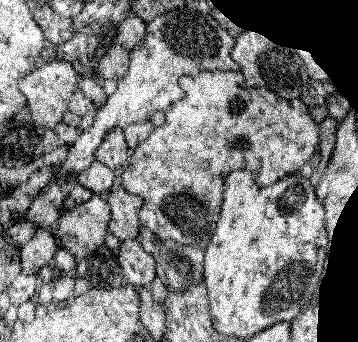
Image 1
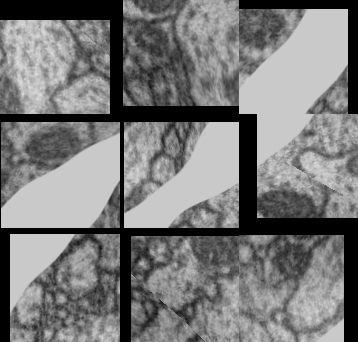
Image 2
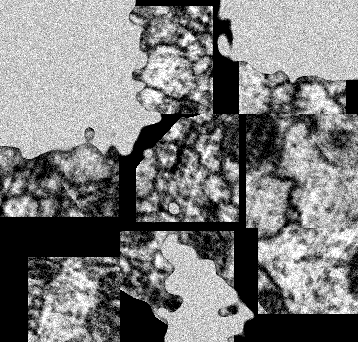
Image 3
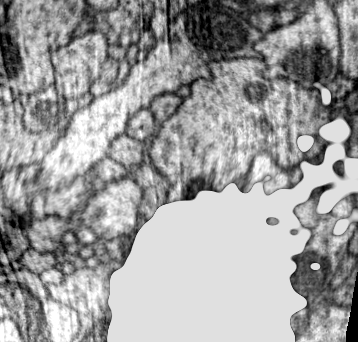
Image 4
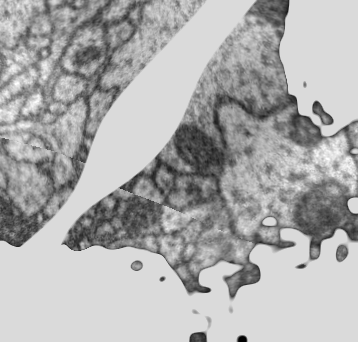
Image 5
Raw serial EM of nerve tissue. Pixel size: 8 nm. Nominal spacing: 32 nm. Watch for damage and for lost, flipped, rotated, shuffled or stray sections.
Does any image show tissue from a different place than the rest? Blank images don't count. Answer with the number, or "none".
none

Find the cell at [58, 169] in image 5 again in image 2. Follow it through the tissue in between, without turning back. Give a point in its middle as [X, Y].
[28, 299]

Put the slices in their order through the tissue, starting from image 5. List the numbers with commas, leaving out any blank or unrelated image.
5, 1, 3, 4, 2

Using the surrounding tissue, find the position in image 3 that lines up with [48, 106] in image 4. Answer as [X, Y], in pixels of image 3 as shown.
[202, 236]

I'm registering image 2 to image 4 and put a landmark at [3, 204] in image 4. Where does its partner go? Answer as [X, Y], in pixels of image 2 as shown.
[271, 341]

